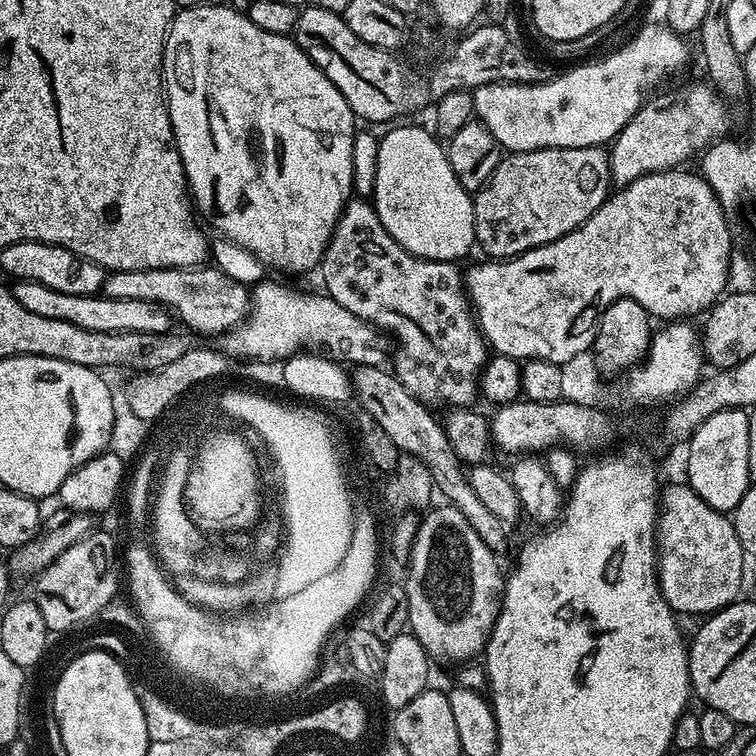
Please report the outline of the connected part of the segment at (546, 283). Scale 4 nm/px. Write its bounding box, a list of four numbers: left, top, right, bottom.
[466,170,734,365]

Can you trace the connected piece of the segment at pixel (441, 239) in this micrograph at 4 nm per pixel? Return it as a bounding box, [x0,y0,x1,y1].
[374,128,476,262]

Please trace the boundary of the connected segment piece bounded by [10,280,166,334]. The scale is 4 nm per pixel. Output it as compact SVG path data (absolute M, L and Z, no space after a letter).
M16 280L10 291L26 310L33 314L42 314L42 318L54 318L62 322L74 322L74 326L82 326L95 332L150 332L160 334L165 331L165 309L159 304L151 304L145 300L130 298L110 298L103 294L79 296L78 294L62 294L58 290L50 290L50 286L42 286L33 280Z

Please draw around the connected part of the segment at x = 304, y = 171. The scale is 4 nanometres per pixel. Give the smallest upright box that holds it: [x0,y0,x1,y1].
[164,2,358,272]

